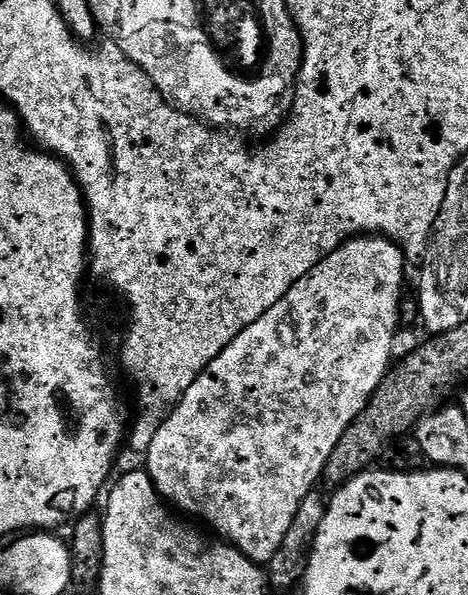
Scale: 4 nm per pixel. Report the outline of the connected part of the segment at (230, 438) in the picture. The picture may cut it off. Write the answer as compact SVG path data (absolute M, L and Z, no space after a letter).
M376 234L352 237L327 254L327 258L320 260L307 275L299 278L299 282L295 282L295 286L291 286L291 290L287 290L287 294L283 294L283 298L279 298L279 302L275 302L275 306L271 306L271 310L259 318L259 322L247 326L247 330L243 330L239 338L226 346L219 358L212 360L201 371L195 382L191 382L187 394L183 394L180 402L173 405L169 417L163 426L159 426L159 434L155 434L151 441L147 453L147 471L161 499L174 509L182 508L186 517L198 516L202 525L210 524L220 539L234 544L255 563L268 565L283 546L287 530L291 530L303 498L307 498L307 494L318 487L317 479L320 481L324 477L327 462L331 454L335 454L335 446L339 446L343 434L347 434L355 418L359 418L359 414L369 405L369 399L385 380L385 373L391 367L389 359L393 356L393 339L397 336L397 319L401 316L401 287L405 284L405 268L405 252L397 241Z

